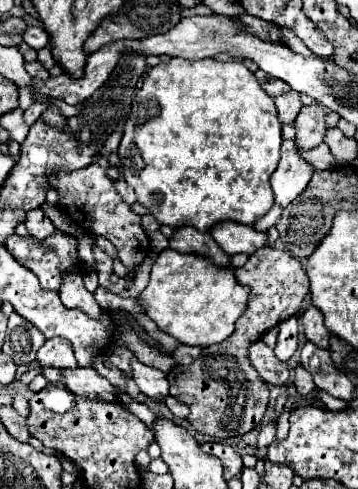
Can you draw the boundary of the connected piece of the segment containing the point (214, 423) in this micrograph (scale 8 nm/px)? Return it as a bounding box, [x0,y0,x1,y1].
[169,249,309,439]

